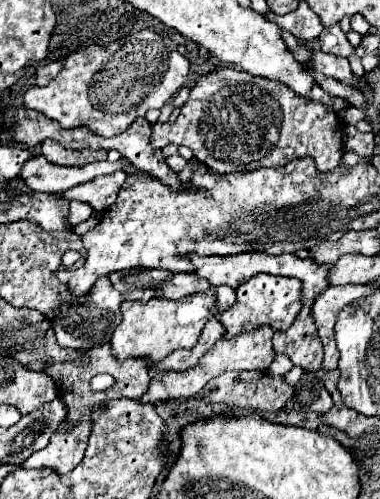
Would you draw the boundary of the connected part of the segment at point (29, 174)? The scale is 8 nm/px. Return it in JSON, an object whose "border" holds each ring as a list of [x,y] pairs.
{"border":[[[37,156],[25,164],[23,172],[19,178],[23,178],[29,188],[35,192],[63,192],[73,188],[75,184],[83,184],[87,180],[93,180],[99,174],[111,174],[115,170],[121,170],[127,164],[127,160],[119,162],[93,162],[85,166],[57,166],[47,162],[43,156]]]}

